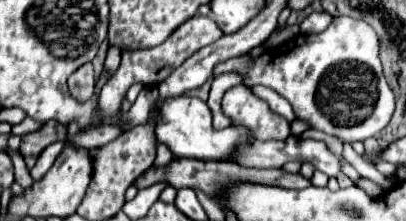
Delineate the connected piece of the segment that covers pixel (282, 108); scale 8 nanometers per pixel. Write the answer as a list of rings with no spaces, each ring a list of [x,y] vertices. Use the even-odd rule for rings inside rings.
[[[255,86],[255,88],[251,88],[251,92],[255,92],[255,96],[259,96],[261,100],[265,100],[273,112],[281,114],[281,116],[287,118],[289,122],[295,118],[295,114],[291,112],[291,104],[287,104],[287,100],[283,100],[283,98],[281,98],[277,92],[273,92],[271,88]]]

